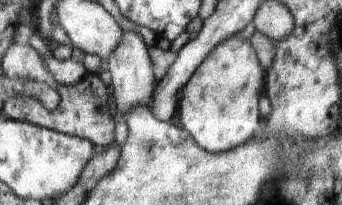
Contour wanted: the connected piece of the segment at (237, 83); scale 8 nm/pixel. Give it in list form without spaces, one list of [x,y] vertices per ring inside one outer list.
[[[237,34],[215,50],[201,63],[196,74],[189,79],[183,90],[183,99],[178,103],[181,126],[193,137],[204,151],[209,153],[225,153],[235,147],[241,147],[249,141],[249,137],[259,127],[259,97],[263,91],[263,69],[259,67],[256,49],[249,40],[243,41]]]

